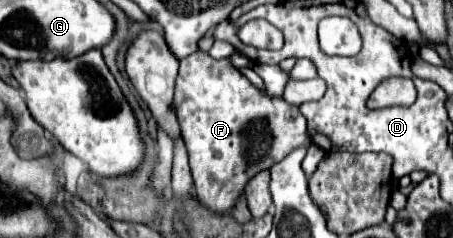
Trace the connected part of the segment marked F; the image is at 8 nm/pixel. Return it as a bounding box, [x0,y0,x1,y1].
[173,50,309,212]

